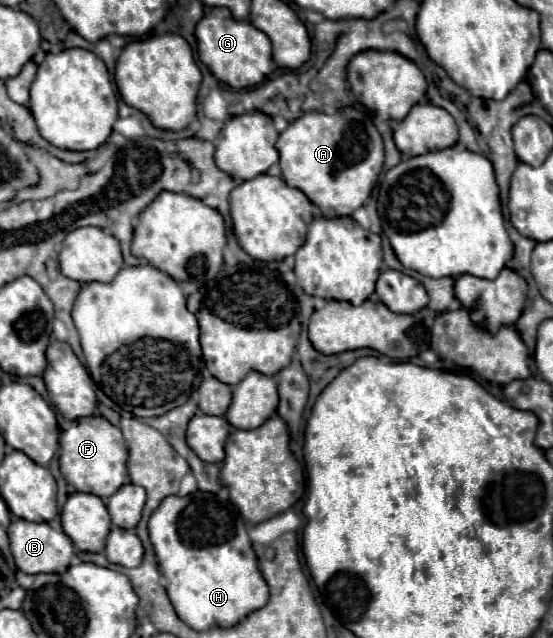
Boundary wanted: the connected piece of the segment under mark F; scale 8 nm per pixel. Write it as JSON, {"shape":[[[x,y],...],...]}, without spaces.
{"shape":[[[102,416],[76,420],[68,430],[60,434],[60,472],[78,492],[90,492],[100,498],[112,496],[128,478],[126,460],[128,448],[120,428],[112,426]]]}

